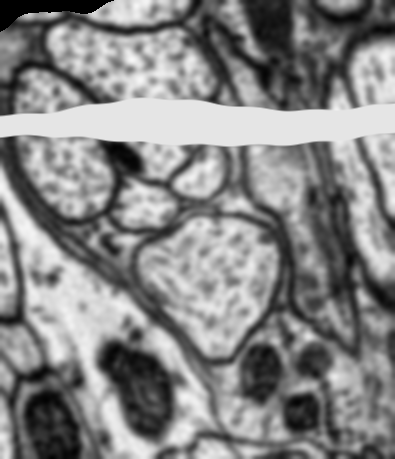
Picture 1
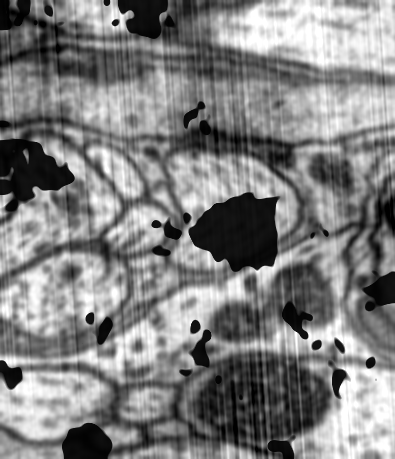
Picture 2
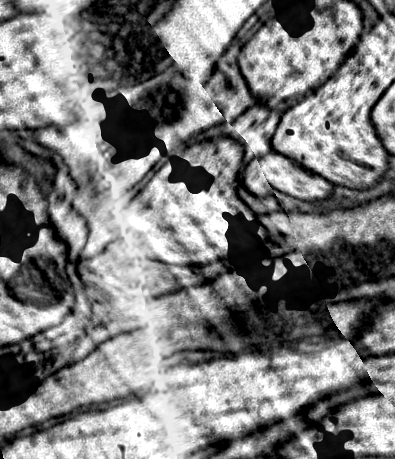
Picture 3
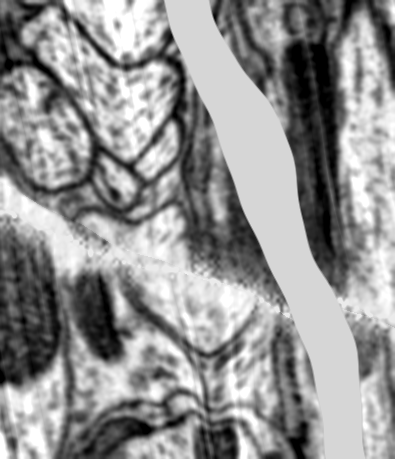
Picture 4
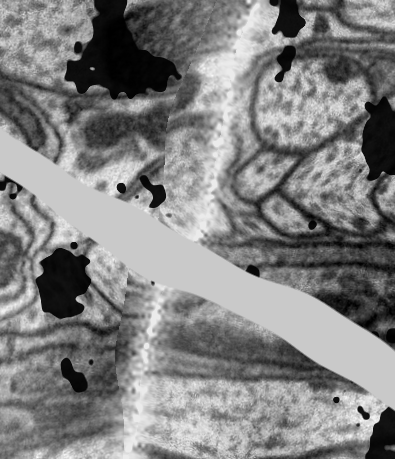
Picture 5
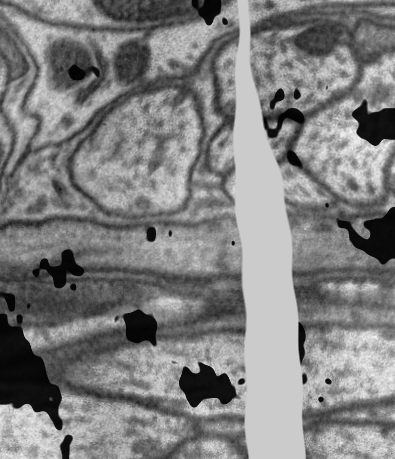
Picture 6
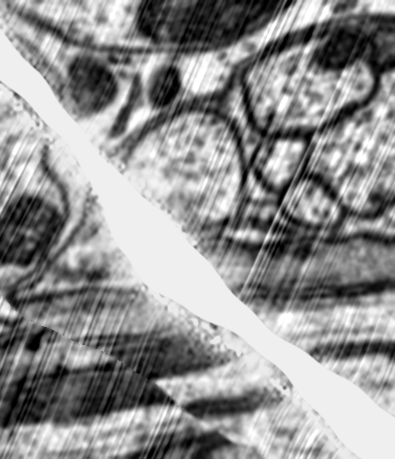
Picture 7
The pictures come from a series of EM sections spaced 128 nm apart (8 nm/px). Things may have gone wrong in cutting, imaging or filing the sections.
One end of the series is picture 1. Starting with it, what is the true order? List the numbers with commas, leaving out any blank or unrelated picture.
1, 2, 3, 4, 5, 6, 7

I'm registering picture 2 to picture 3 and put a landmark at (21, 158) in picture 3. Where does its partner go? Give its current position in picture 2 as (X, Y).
(375, 338)

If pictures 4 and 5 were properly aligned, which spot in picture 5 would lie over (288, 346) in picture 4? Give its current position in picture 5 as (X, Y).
(66, 345)

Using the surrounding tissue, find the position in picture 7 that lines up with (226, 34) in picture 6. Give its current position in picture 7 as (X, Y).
(250, 58)

